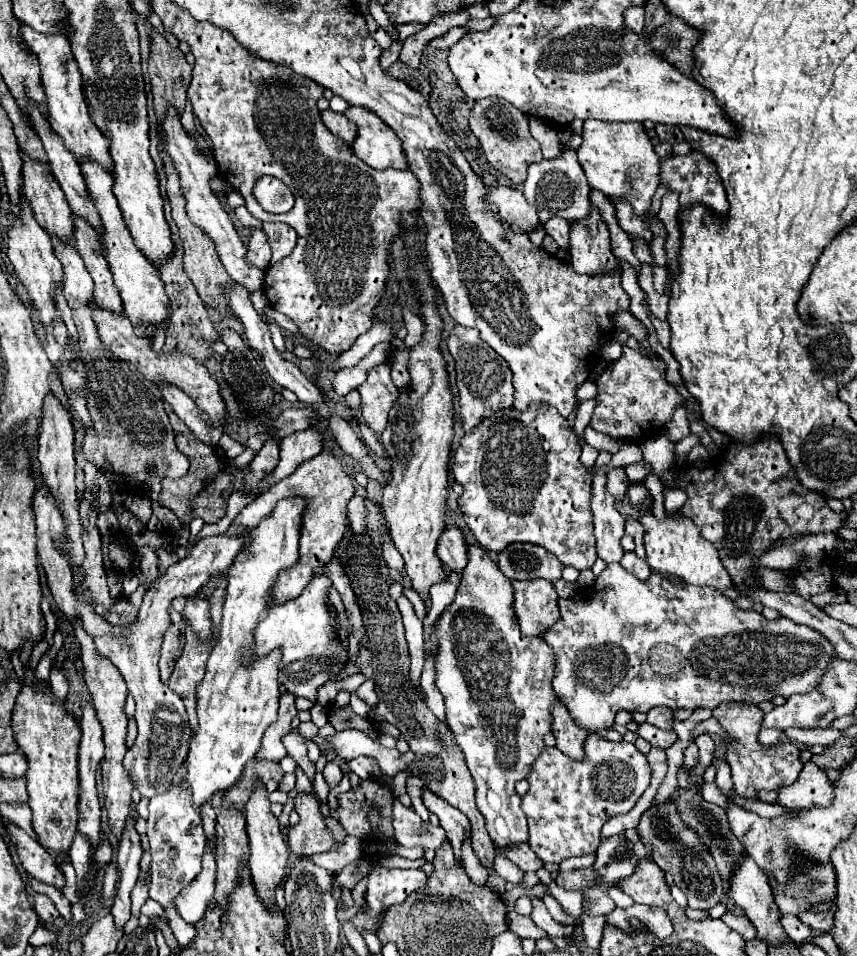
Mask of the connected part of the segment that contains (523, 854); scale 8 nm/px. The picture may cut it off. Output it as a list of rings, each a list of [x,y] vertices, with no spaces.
[[[512,844],[512,848],[504,848],[504,854],[524,872],[534,872],[538,868],[542,868],[542,862],[536,858],[536,854],[530,850],[530,846],[524,844]]]

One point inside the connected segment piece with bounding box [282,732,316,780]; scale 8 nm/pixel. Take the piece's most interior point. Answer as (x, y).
(295, 743)

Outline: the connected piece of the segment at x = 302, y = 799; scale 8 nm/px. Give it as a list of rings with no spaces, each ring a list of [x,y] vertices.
[[[302,792],[294,800],[296,812],[300,816],[300,822],[288,832],[288,846],[294,852],[294,856],[310,856],[336,848],[338,842],[326,826],[326,818],[320,810],[318,798]]]

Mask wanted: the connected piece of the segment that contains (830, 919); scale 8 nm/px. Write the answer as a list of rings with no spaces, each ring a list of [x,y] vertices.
[[[834,908],[828,912],[804,912],[802,916],[798,916],[804,924],[810,924],[812,928],[818,928],[822,932],[831,930],[834,924]]]

